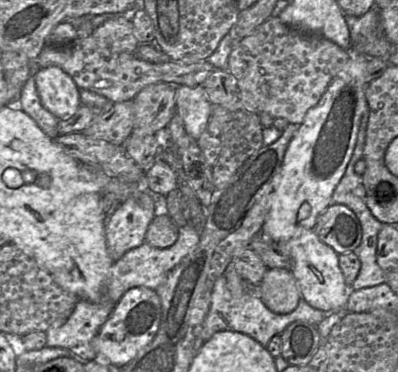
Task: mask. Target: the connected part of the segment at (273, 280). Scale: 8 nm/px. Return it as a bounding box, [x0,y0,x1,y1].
[257,268,301,314]

